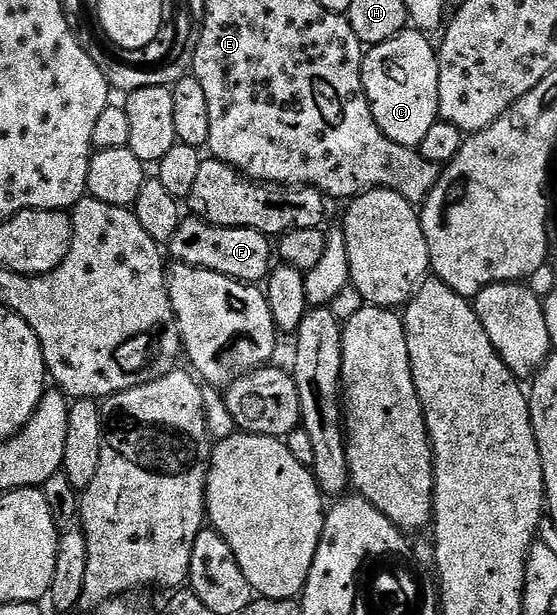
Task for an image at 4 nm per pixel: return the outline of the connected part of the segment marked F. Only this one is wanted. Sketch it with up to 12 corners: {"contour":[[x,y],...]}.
{"contour":[[183,218],[168,251],[179,263],[258,285],[271,236]]}

